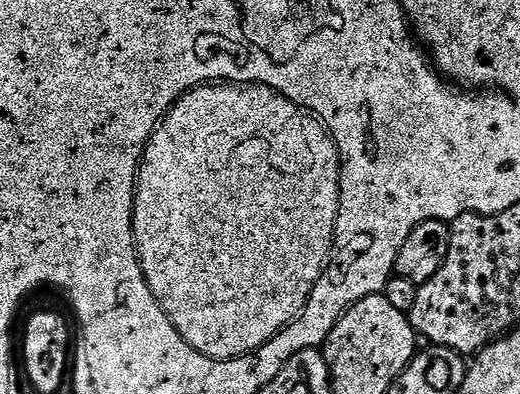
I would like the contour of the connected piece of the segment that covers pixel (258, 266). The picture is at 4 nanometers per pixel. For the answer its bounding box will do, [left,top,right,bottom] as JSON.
[133,84,341,358]

